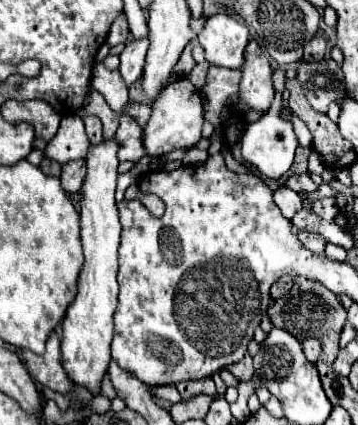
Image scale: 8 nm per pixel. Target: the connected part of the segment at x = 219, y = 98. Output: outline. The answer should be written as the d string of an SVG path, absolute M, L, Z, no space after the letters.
M209 67L207 83L201 89L203 103L205 103L205 119L211 121L215 127L219 127L219 113L227 101L227 97L235 95L239 91L241 71L237 69L225 69L225 67Z

